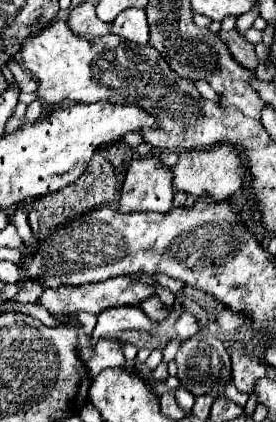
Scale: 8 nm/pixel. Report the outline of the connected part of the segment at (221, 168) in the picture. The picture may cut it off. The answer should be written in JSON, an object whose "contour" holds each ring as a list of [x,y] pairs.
{"contour":[[[221,144],[221,146],[213,146],[209,150],[199,150],[199,152],[181,152],[179,154],[179,162],[175,166],[171,166],[173,172],[173,182],[175,188],[185,192],[191,198],[201,198],[201,196],[211,196],[211,200],[219,202],[219,200],[227,200],[229,196],[233,196],[233,192],[237,192],[243,184],[243,174],[247,172],[247,168],[243,166],[243,162],[239,160],[239,152],[233,146]]]}

